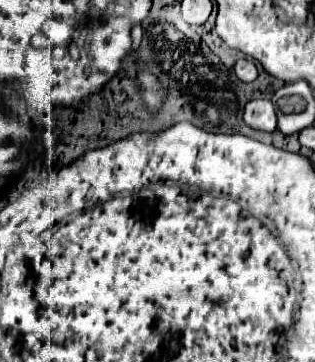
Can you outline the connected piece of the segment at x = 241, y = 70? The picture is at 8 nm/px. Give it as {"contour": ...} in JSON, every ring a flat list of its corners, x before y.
{"contour":[[238,60,234,66,234,72,242,82,254,82,258,76,258,68,252,60]]}

